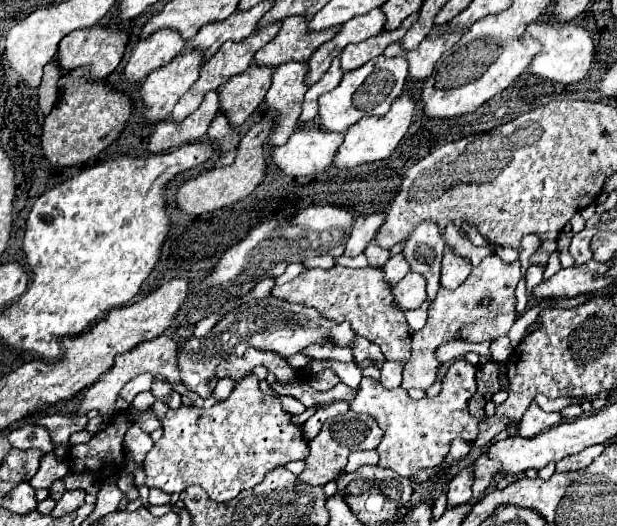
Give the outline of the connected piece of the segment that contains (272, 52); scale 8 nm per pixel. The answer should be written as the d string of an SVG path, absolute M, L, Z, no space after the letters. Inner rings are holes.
M303 16L285 18L279 34L261 50L257 50L253 62L259 66L273 66L273 68L291 60L305 62L323 42L329 42L339 30L341 26L325 30L309 30L307 18Z

